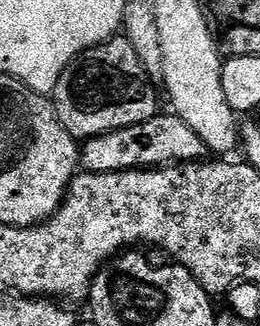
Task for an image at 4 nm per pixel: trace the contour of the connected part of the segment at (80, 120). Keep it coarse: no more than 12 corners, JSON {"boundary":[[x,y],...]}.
{"boundary":[[117,35],[72,60],[50,100],[87,139],[156,116]]}

